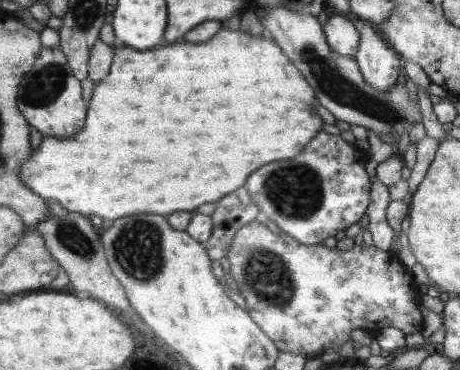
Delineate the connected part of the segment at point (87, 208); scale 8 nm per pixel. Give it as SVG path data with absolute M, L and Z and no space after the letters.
M222 28L214 37L207 41L192 43L184 41L183 43L163 43L154 49L142 51L123 45L114 46L114 58L110 65L108 76L101 81L96 81L94 92L87 107L84 127L76 131L72 137L48 137L44 135L40 144L32 148L30 157L24 161L24 167L20 167L20 180L24 186L28 186L32 192L36 192L40 198L58 202L66 210L72 210L80 216L100 216L104 220L116 220L124 218L128 214L160 214L166 216L170 212L178 211L191 212L201 204L208 202L217 202L223 196L238 190L245 186L246 179L256 168L282 160L282 158L296 157L300 150L304 150L304 144L312 141L312 137L322 130L324 119L320 117L320 106L314 94L314 90L309 84L306 84L305 78L300 76L300 72L294 68L294 64L288 64L288 57L280 52L281 48L269 36L248 36L247 33L240 30L227 30Z

